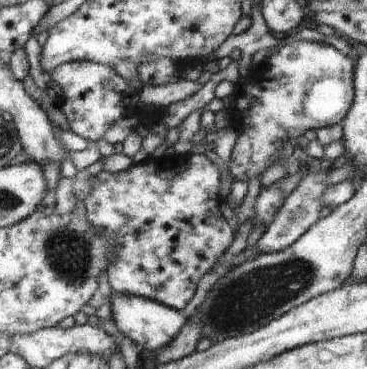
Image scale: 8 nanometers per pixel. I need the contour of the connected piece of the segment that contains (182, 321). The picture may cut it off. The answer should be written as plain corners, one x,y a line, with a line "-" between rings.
111,293
111,313
116,327
126,337
129,337
135,345
141,345
148,351
157,351
170,344
177,337
177,333
186,324
187,318
181,310
171,309
157,301
135,295
121,295

